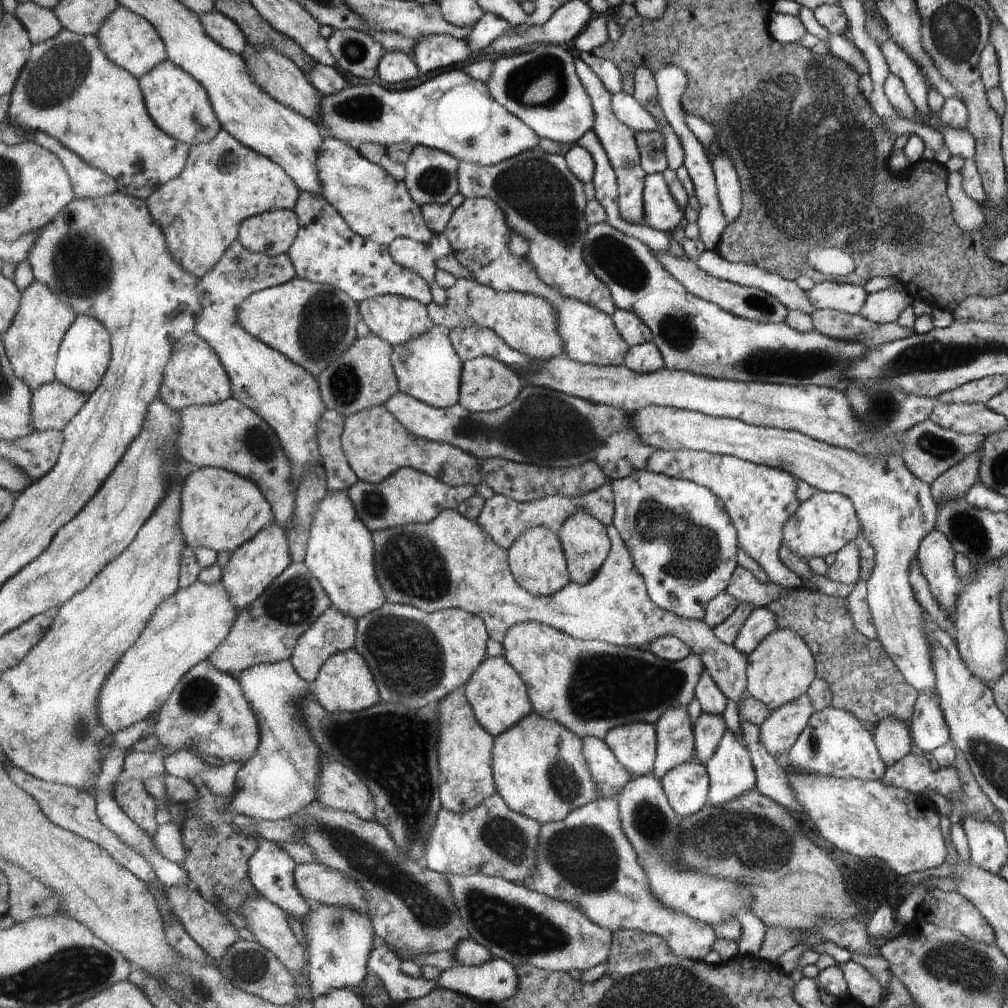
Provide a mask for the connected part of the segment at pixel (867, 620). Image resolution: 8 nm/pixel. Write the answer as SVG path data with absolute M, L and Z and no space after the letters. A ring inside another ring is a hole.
M857 580L854 588L844 599L847 612L851 617L855 630L858 630L865 638L876 638L874 622L869 614L866 603L866 584Z

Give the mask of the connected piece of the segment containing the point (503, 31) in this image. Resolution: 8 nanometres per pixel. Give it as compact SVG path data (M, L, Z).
M485 13L466 38L466 43L472 52L486 52L496 38L510 33L513 27L510 22L496 14Z

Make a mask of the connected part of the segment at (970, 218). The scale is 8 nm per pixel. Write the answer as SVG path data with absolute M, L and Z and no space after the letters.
M948 173L946 176L946 195L949 197L953 222L964 232L981 232L984 229L985 218L982 207L977 201L962 196L959 173Z

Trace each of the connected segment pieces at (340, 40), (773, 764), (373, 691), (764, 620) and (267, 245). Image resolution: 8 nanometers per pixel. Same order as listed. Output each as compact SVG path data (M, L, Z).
M355 29L335 31L328 43L337 68L367 80L378 76L379 63L387 50L372 34Z
M739 721L742 742L748 750L754 767L755 788L767 798L774 800L796 817L802 810L790 791L785 770L779 766L779 760L773 758L760 743L759 727L747 721Z
M357 649L341 651L330 656L317 680L311 683L311 688L321 706L332 713L361 713L382 701L378 682L375 682L369 663Z
M755 607L749 617L743 621L742 628L732 645L735 650L748 655L755 647L776 628L775 615L765 607Z
M294 210L265 211L242 222L238 239L249 250L274 257L289 252L299 229Z

